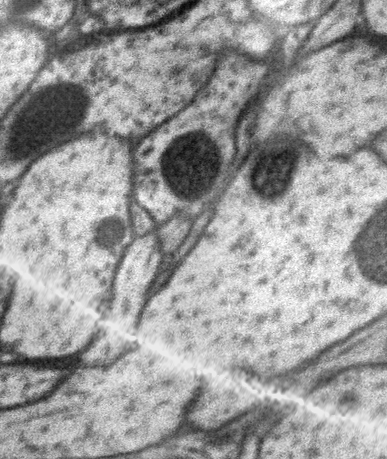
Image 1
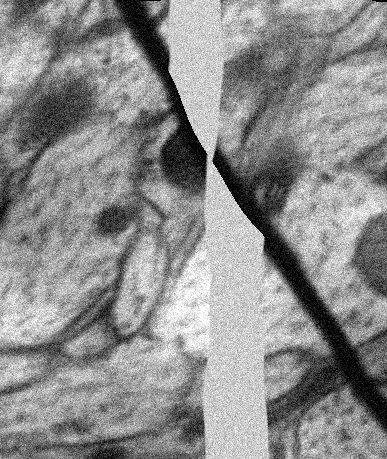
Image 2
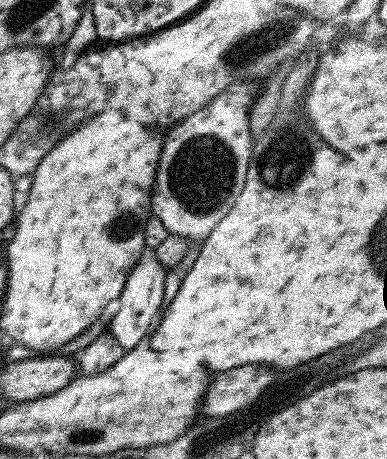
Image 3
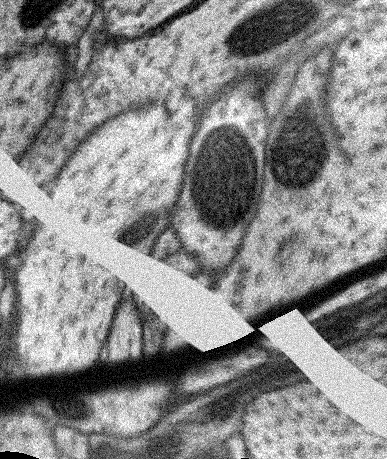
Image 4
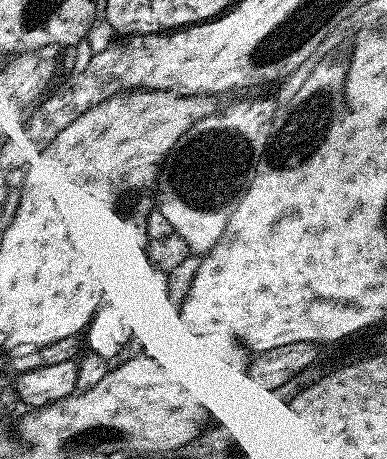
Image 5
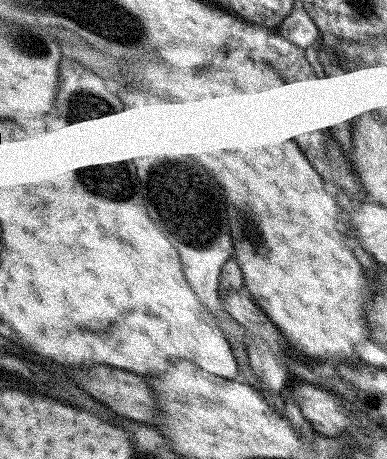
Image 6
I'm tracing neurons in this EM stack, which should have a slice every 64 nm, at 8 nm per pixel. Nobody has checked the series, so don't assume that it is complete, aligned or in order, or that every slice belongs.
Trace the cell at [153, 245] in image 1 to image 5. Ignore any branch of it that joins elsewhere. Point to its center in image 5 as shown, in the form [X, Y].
[107, 334]

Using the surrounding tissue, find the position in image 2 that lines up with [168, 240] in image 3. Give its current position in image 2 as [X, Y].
[166, 225]

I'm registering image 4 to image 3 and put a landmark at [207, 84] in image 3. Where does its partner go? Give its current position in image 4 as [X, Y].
[216, 72]

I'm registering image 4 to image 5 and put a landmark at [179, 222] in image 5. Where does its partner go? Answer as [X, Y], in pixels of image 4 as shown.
[192, 244]

